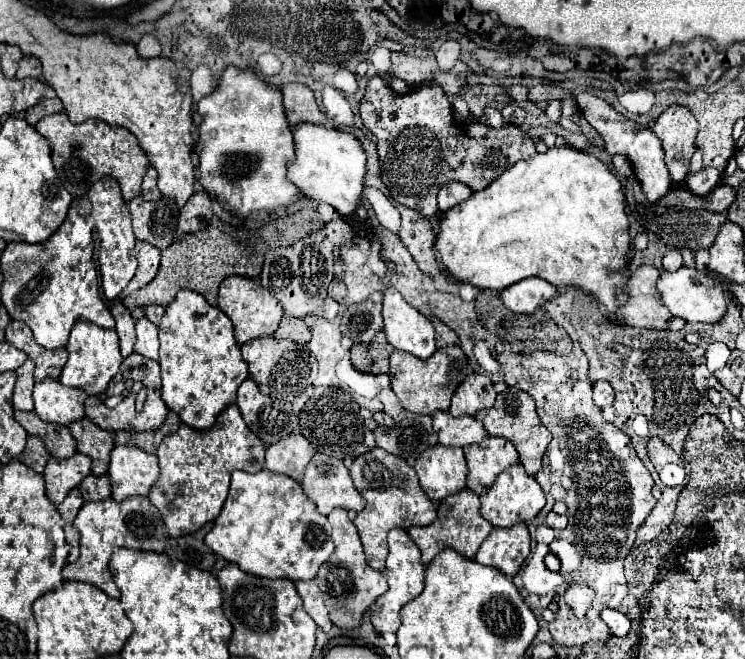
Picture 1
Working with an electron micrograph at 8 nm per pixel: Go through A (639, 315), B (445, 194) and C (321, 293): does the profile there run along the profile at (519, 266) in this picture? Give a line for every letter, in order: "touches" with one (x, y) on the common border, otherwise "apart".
A: touches (626, 292)
B: touches (457, 204)
C: apart

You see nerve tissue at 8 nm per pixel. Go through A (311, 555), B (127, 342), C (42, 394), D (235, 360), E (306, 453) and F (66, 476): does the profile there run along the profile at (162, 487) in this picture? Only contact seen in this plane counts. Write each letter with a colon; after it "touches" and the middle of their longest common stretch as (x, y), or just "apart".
A: touches (229, 486)
B: apart
C: apart
D: touches (213, 422)
E: touches (264, 458)
F: apart

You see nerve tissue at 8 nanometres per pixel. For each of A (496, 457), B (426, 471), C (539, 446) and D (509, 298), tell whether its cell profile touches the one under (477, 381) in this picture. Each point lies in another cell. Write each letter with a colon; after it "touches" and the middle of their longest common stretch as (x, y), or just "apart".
A: apart
B: apart
C: touches (487, 409)
D: apart

